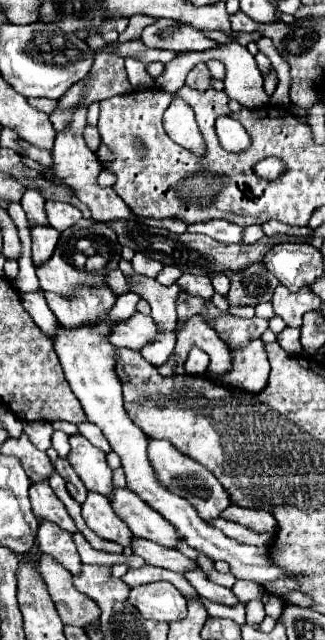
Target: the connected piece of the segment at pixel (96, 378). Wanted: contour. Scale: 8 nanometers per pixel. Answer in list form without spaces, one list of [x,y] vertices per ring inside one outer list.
[[[129,291],[129,293],[123,293],[117,297],[113,309],[109,311],[109,317],[101,317],[101,321],[97,321],[97,325],[83,325],[81,329],[61,329],[61,325],[59,325],[57,337],[55,337],[55,351],[59,355],[65,379],[71,385],[71,391],[81,401],[81,407],[87,415],[87,419],[103,431],[103,435],[107,437],[113,451],[121,457],[121,465],[127,475],[127,487],[133,493],[137,493],[151,509],[155,509],[159,515],[163,515],[183,535],[183,539],[187,541],[189,547],[205,553],[213,561],[217,561],[217,559],[227,561],[231,567],[231,573],[237,579],[265,583],[265,581],[275,581],[279,577],[285,577],[287,573],[269,561],[269,555],[265,549],[241,545],[241,543],[225,537],[219,529],[209,527],[197,515],[197,511],[189,505],[187,499],[173,495],[157,481],[155,471],[149,465],[149,457],[147,457],[149,437],[127,417],[127,413],[123,409],[121,381],[117,379],[117,373],[115,373],[115,347],[107,341],[111,325],[123,317],[131,317],[135,313],[137,301],[139,301],[139,297]]]

